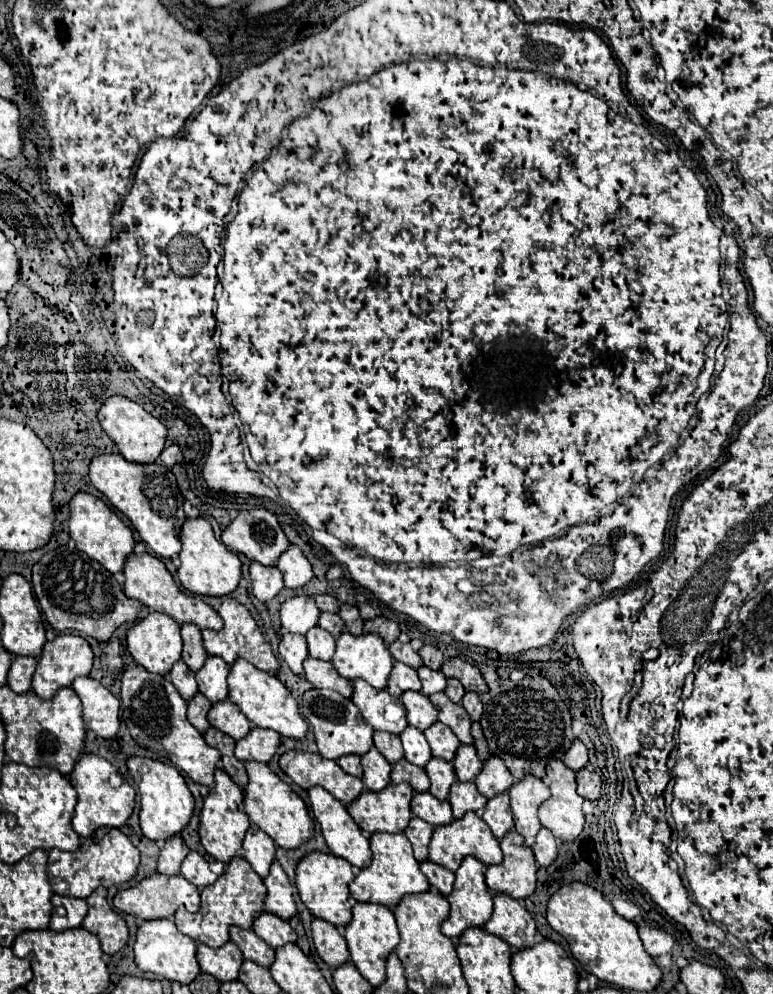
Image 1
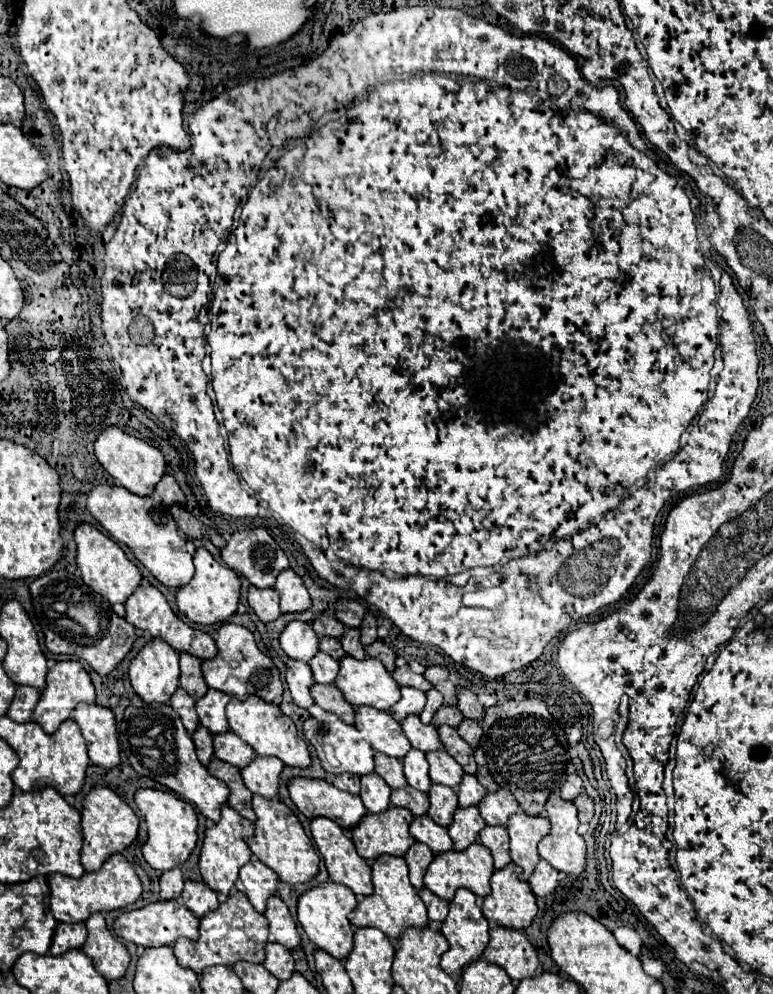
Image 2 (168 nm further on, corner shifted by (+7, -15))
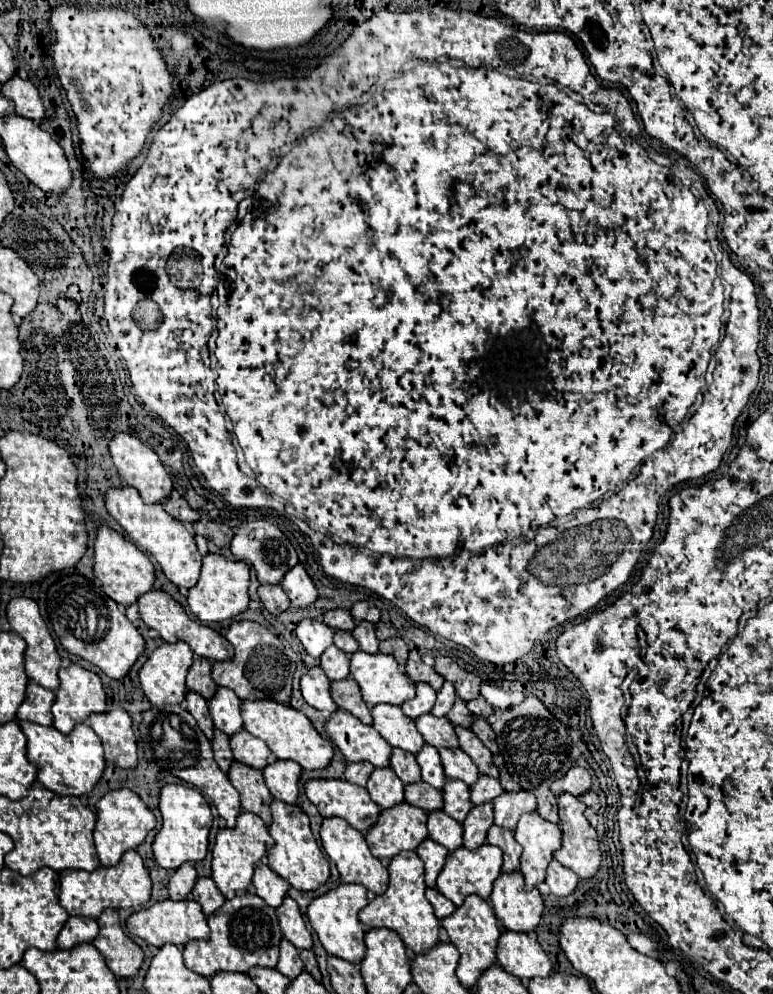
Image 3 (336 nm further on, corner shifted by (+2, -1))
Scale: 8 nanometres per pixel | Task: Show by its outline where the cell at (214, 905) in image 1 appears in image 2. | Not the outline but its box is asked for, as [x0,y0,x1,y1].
[174,891,268,975]

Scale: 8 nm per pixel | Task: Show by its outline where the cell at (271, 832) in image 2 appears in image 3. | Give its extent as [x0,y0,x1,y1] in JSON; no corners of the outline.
[267,799,329,891]

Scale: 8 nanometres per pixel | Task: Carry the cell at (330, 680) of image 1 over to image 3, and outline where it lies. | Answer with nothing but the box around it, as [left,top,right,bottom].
[331,677,371,725]

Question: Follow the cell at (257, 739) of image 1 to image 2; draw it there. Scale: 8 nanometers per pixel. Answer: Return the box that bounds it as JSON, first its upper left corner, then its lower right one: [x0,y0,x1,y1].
[242,757,284,799]

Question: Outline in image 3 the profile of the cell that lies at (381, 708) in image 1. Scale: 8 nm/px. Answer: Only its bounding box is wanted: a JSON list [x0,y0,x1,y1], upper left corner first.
[371,705,425,753]

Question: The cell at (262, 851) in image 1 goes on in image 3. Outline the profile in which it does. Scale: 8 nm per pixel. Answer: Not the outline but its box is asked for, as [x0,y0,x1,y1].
[253,861,289,907]

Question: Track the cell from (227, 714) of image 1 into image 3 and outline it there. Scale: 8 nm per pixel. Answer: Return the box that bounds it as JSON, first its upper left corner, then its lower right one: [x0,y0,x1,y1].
[229,729,269,769]

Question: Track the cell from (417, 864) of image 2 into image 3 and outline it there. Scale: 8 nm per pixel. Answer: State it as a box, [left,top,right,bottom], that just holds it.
[417,839,447,887]

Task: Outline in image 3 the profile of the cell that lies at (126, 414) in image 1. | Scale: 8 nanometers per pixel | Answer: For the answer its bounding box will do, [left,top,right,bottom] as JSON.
[109,433,173,503]

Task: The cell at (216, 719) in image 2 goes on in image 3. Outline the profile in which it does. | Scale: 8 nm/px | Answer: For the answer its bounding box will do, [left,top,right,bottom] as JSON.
[207,687,243,735]

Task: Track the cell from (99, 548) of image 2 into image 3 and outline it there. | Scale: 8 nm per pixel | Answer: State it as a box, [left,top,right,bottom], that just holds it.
[93,525,155,605]

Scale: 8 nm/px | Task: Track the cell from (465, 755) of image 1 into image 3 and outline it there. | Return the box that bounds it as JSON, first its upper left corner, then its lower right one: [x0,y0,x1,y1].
[471,775,503,805]

